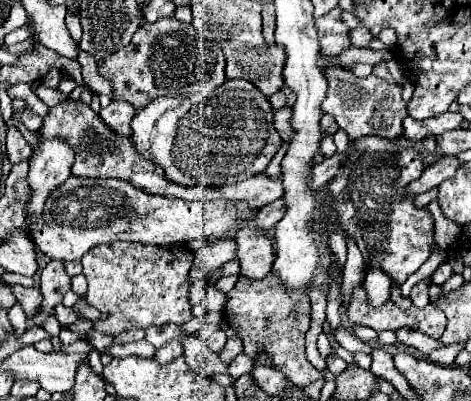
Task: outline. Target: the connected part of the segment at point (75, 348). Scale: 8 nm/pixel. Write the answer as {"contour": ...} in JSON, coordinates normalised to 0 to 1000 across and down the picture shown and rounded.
{"contour":[[[168,845],[161,853],[157,853],[155,858],[149,858],[144,863],[132,860],[130,875],[136,880],[159,880],[159,878],[191,880],[195,868],[197,868],[197,863],[191,855],[187,855],[185,850],[180,850],[176,845]]]}

